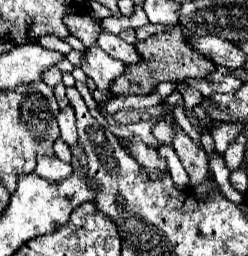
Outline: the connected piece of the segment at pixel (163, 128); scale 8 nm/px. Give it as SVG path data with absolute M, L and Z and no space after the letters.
M158 122L154 126L154 136L164 142L164 144L170 144L172 136L174 136L174 130L172 130L172 122Z

